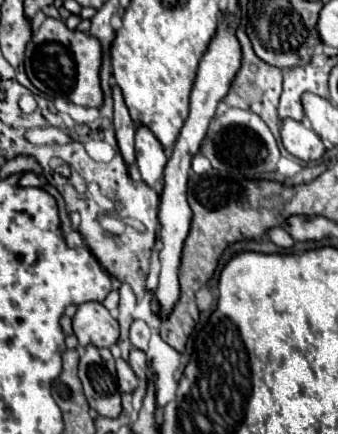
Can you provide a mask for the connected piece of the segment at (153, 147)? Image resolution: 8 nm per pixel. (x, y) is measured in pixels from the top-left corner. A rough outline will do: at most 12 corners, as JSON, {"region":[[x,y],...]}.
{"region":[[137,125],[135,153],[141,179],[153,187],[163,175],[165,147]]}

